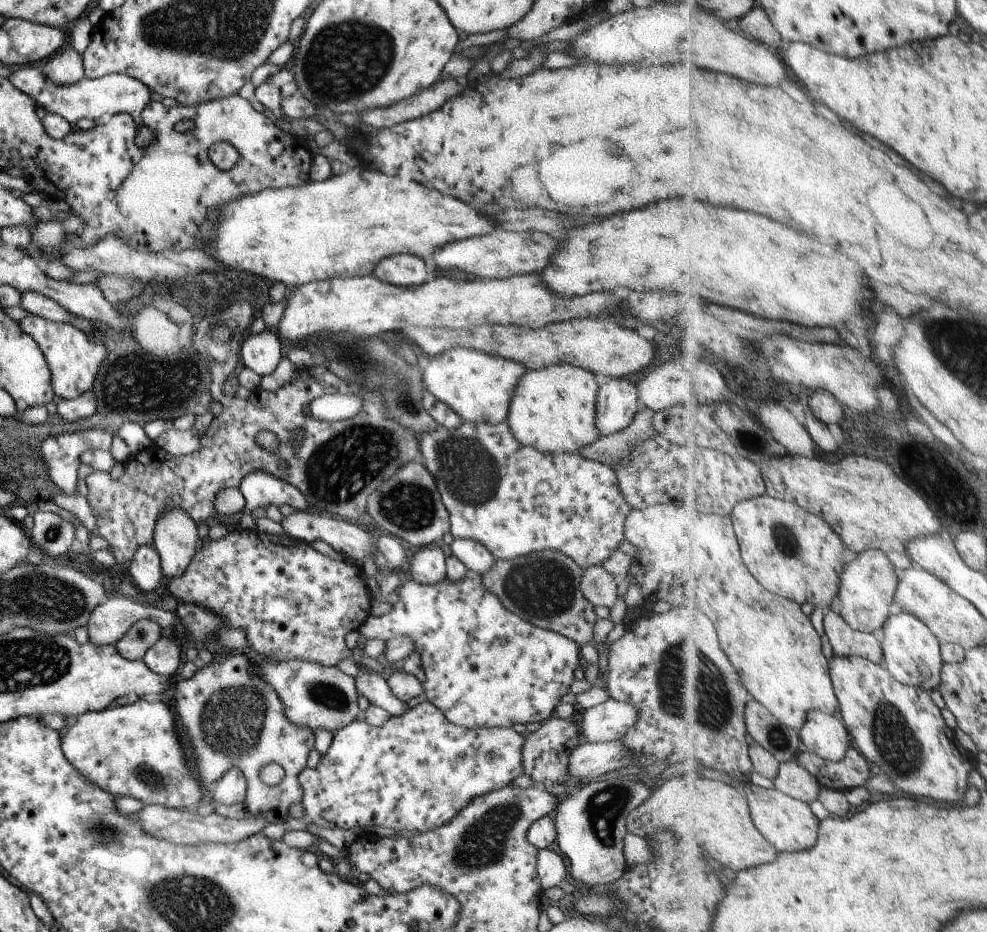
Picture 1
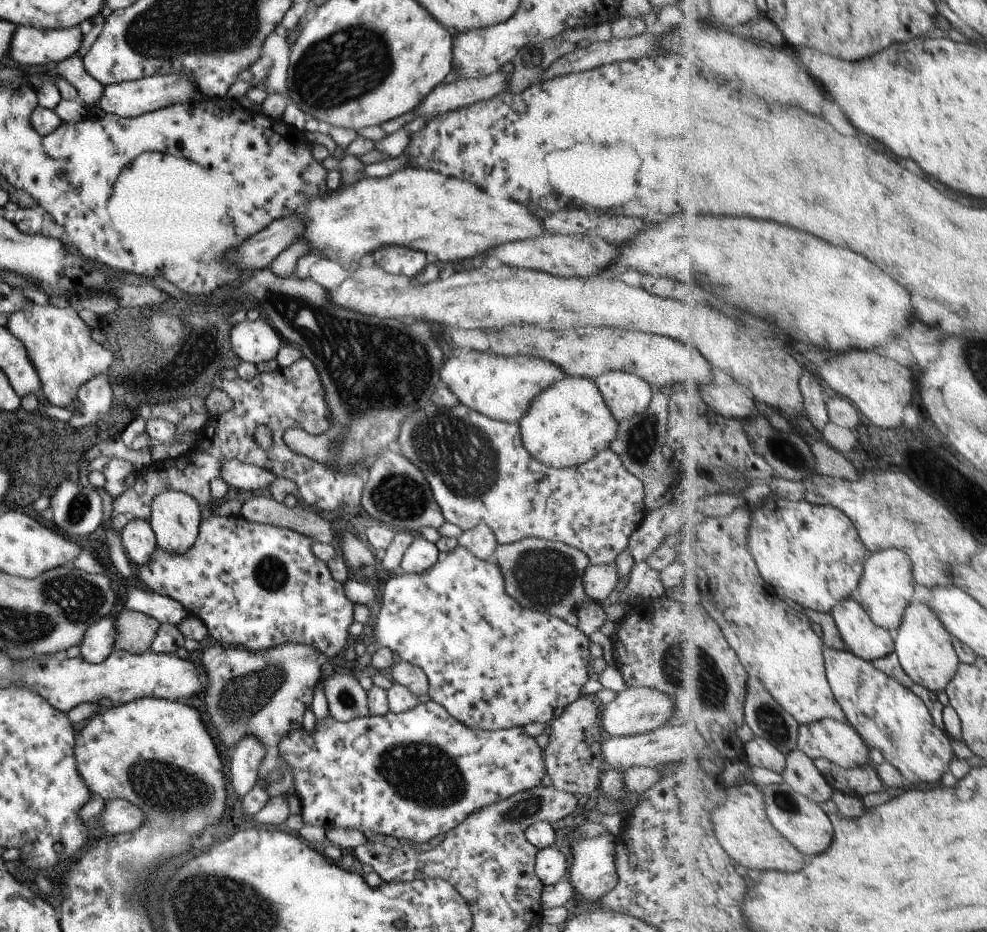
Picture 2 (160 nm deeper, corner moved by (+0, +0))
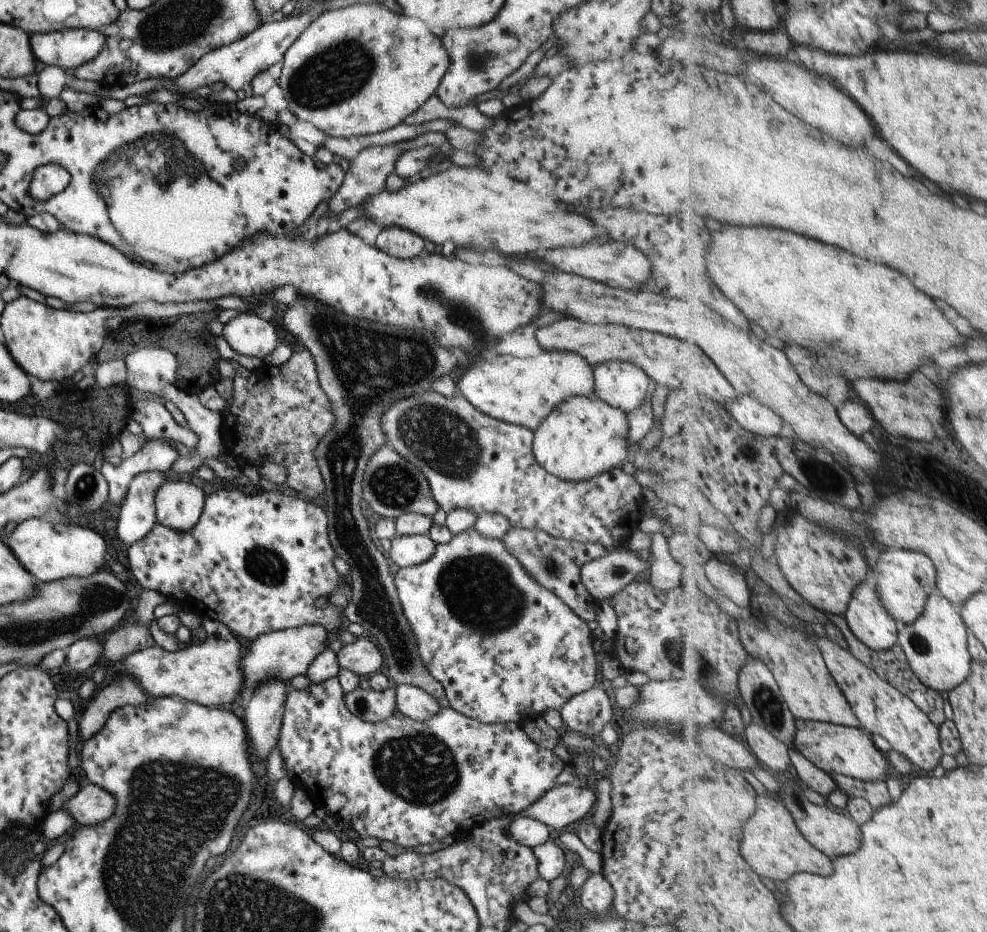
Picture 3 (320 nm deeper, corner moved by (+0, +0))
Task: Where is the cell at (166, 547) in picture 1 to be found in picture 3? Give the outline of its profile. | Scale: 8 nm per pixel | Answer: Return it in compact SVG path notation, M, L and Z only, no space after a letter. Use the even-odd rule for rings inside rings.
M172 476L162 482L154 495L156 523L173 530L189 532L197 524L206 495L197 481Z

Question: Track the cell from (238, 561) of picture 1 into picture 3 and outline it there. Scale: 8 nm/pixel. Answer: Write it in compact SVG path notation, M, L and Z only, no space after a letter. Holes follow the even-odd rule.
M227 483L225 486L206 495L201 516L199 516L197 524L193 526L193 530L189 530L189 532L173 532L173 530L156 523L145 538L141 538L141 541L135 542L133 546L128 546L129 573L135 577L135 580L143 589L159 591L167 598L167 601L173 600L184 611L190 610L197 615L222 622L237 640L243 639L248 644L265 633L281 631L290 627L323 626L323 630L328 635L329 632L333 633L341 626L344 613L341 612L342 608L337 606L327 604L319 608L313 606L313 602L318 597L330 595L337 588L337 582L339 582L339 576L331 563L335 552L333 552L333 548L331 548L329 540L327 540L327 524L325 512L318 501L305 500L283 487L279 487L277 492L275 490L269 490L269 492L261 490L244 496L239 488L232 487L231 483Z

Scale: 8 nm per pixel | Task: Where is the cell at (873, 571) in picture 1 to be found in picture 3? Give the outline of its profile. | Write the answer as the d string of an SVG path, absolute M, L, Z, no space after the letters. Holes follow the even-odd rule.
M885 549L876 558L873 568L877 590L885 610L895 622L913 624L923 614L929 596L937 591L937 568L923 552L910 549Z

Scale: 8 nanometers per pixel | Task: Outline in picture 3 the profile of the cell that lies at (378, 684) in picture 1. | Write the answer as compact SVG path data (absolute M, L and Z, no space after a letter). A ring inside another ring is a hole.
M397 685L393 694L396 710L410 720L425 720L439 712L437 700L412 685Z

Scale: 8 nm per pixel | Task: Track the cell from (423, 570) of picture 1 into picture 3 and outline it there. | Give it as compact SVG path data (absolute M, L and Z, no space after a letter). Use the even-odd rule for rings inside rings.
M427 534L413 536L393 536L387 554L391 562L399 568L417 566L431 558L435 544Z

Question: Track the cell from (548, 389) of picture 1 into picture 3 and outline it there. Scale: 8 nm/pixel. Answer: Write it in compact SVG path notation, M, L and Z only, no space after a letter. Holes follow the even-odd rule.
M571 396L559 402L545 420L532 431L534 460L549 474L561 480L587 480L615 466L621 467L627 454L627 416L595 396Z

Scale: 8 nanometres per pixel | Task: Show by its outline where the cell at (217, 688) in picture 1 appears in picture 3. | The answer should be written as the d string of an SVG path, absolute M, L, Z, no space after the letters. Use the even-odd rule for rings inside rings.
M301 626L299 628L287 628L281 631L273 631L259 636L247 645L244 656L241 656L241 674L243 674L243 688L241 694L249 694L253 688L257 688L261 682L269 678L281 678L285 684L290 685L291 679L296 675L305 675L311 660L327 648L327 634L323 626Z

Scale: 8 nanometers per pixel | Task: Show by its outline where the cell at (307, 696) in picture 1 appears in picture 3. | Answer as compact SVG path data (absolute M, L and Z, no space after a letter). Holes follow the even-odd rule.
M357 687L355 690L343 694L345 708L364 722L381 722L392 716L395 712L394 688L385 688L381 692L372 689L362 690Z

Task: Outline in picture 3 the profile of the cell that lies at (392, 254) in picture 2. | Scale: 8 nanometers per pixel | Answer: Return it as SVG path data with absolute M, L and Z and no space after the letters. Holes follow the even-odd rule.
M391 226L391 228L383 228L379 232L373 246L377 246L379 250L383 250L389 256L413 258L421 252L423 240L415 234L409 234L409 230L401 230L397 226Z

